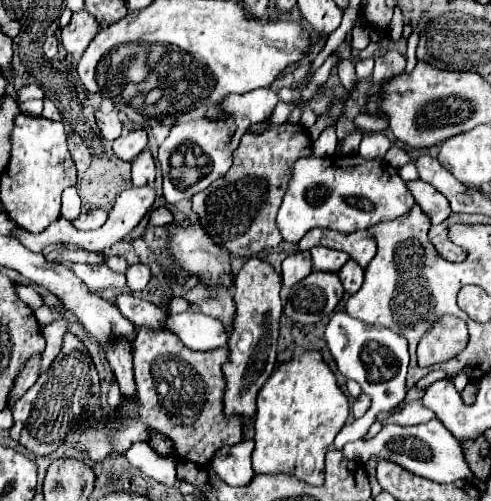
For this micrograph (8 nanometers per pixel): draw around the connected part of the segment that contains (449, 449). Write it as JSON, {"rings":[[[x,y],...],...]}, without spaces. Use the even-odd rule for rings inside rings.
{"rings":[[[432,418],[430,422],[418,424],[418,426],[394,426],[394,424],[384,426],[372,440],[350,442],[344,446],[342,452],[346,458],[360,460],[360,462],[366,462],[370,456],[386,458],[386,460],[392,460],[392,462],[400,464],[402,468],[410,470],[412,474],[424,476],[434,482],[450,484],[456,480],[466,480],[466,482],[474,480],[474,474],[470,472],[470,468],[464,460],[460,442],[456,442],[454,434],[438,418]]]}

